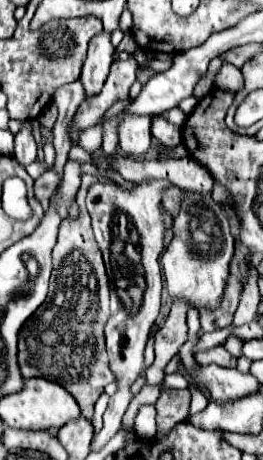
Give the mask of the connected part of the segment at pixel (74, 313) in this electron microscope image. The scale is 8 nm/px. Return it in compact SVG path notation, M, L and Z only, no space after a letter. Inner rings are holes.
M93 175L81 177L81 189L77 193L79 215L59 225L49 295L21 327L17 353L23 377L29 379L41 375L63 385L75 397L87 419L91 419L93 405L103 393L103 387L113 383L103 337L103 327L109 319L109 279L85 209L85 193L93 181L97 181Z

